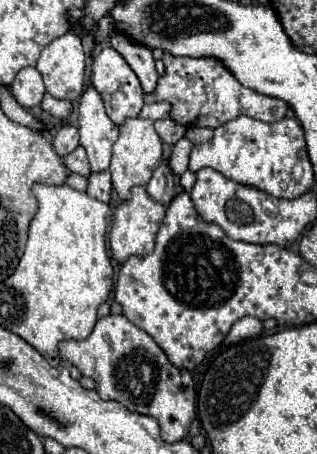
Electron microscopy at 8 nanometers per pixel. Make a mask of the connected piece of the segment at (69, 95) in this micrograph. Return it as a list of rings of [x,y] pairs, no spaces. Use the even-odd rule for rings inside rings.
[[[74,32],[50,42],[36,64],[46,92],[72,102],[84,92],[84,66],[86,54],[82,50],[82,40]]]

